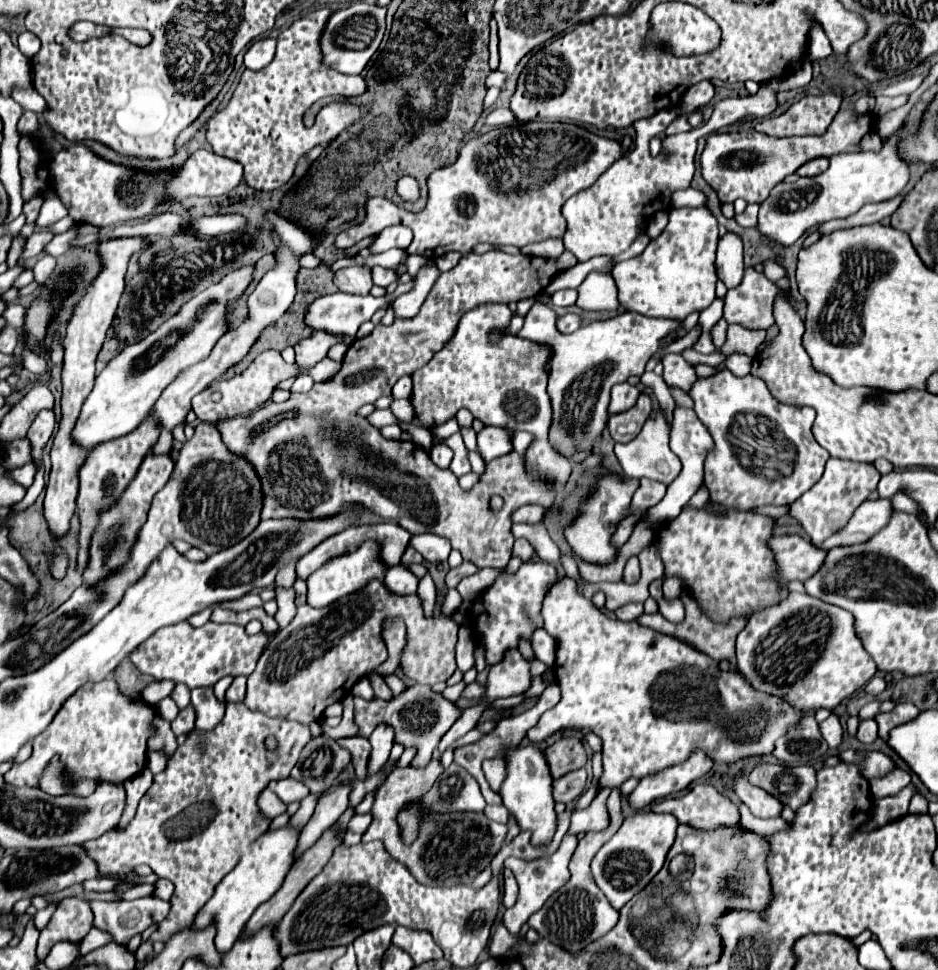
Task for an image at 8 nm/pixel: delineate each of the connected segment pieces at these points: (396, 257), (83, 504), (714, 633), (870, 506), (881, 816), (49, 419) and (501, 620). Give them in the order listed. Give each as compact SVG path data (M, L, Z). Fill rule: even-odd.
M393 248L378 255L368 256L363 258L361 256L346 257L338 259L331 264L331 270L336 272L337 270L348 266L368 266L372 268L375 265L383 266L384 268L396 268L399 262L401 262L407 256L407 251L400 248Z
M149 416L137 430L131 434L103 442L97 448L93 448L85 460L85 464L79 470L79 496L77 496L77 508L79 508L79 552L77 552L77 572L85 572L85 564L89 564L89 536L93 534L93 528L97 526L97 512L105 512L105 508L111 508L117 502L117 496L125 492L125 484L137 476L137 468L141 466L141 460L145 460L145 452L151 452L153 444L159 438L159 426Z
M685 590L681 592L679 598L681 598L681 602L685 602L683 606L685 606L685 614L687 614L681 624L669 622L669 620L663 618L659 612L657 612L657 614L645 614L645 612L643 612L643 614L637 618L637 622L643 624L643 626L649 626L649 628L655 628L655 630L659 630L659 632L663 632L663 634L677 636L677 638L681 638L681 640L693 644L697 650L705 652L707 656L711 656L711 658L717 660L717 662L723 660L723 658L727 658L727 660L731 660L731 668L737 670L737 664L735 664L735 638L737 638L737 634L741 632L741 628L745 628L747 622L745 622L743 618L735 618L735 620L731 620L727 626L715 624L715 622L711 622L705 614L701 614L699 606L695 604L695 600L693 600Z
M881 498L867 500L855 510L849 524L841 532L837 532L829 540L825 540L821 544L821 548L831 550L835 546L847 546L847 544L865 542L889 522L889 514L893 514L891 500L881 500Z
M909 784L907 788L903 788L901 794L875 800L875 807L873 808L875 820L881 824L887 824L887 822L893 822L893 820L905 816L913 792L915 792L915 788L913 788L913 784Z
M53 408L51 410L41 410L37 414L37 418L33 420L29 432L27 432L35 466L39 466L39 460L43 460L43 448L49 442L53 430L55 430L55 412L53 412Z
M523 562L515 574L499 576L475 602L471 624L477 634L483 636L487 648L487 664L495 664L503 658L503 652L509 648L517 648L519 636L531 638L535 626L543 626L541 622L541 602L549 586L557 580L555 566L547 562Z

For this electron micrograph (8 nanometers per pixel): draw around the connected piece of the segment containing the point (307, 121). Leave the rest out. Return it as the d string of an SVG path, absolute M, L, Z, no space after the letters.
M323 98L322 100L317 101L313 106L305 113L303 117L303 122L306 127L311 127L315 123L315 118L319 110L328 104L328 99Z

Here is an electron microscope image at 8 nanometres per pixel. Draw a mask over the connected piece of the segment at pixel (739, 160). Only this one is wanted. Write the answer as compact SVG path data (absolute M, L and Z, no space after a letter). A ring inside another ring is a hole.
M849 110L849 112L837 112L831 126L821 136L773 138L773 136L765 136L757 130L749 130L749 132L714 132L708 136L706 146L701 154L702 176L717 190L719 200L723 204L725 202L735 202L737 198L745 198L749 204L761 202L761 200L765 200L765 196L769 196L769 192L773 190L775 184L779 184L787 174L793 174L807 160L817 158L817 156L827 156L829 158L829 156L835 156L835 154L841 154L841 152L857 152L859 150L859 140L869 130L871 130L871 118L869 116L859 116L855 110Z

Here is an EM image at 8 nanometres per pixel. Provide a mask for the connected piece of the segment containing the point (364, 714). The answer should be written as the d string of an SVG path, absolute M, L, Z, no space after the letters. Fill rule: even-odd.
M421 684L405 688L399 696L393 696L391 700L374 698L366 701L355 696L355 724L359 728L359 734L367 738L375 726L380 723L389 724L395 730L397 744L401 744L403 748L417 748L417 754L411 760L411 766L415 768L423 768L425 764L429 764L431 754L437 748L439 740L453 726L457 716L461 716L461 712L463 710L455 702L447 700L443 694L433 692L429 686L421 686Z

